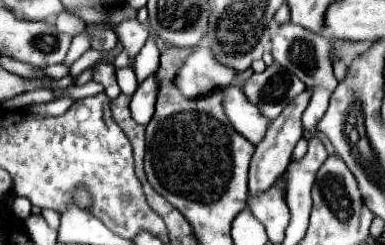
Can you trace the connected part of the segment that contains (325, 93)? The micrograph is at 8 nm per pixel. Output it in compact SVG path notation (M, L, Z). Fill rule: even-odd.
M285 23L273 35L271 45L273 45L273 49L271 49L273 59L279 65L283 65L285 69L293 71L311 89L311 99L309 99L309 105L307 105L307 109L303 113L303 127L309 129L309 131L313 131L315 125L325 115L325 111L329 107L329 97L331 97L333 89L337 87L337 79L335 79L333 67L331 67L333 41L329 37L325 37L323 33L307 31L305 27L297 25L297 23Z

